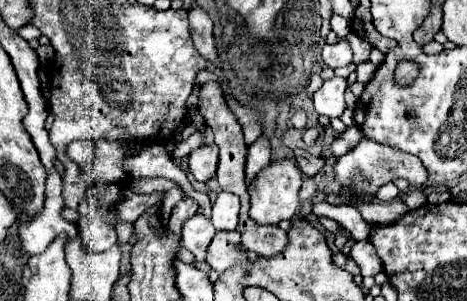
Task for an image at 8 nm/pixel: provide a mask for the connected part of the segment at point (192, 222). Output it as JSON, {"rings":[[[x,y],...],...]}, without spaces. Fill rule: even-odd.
{"rings":[[[195,214],[193,218],[189,218],[185,224],[183,224],[183,232],[181,232],[181,242],[183,246],[195,254],[197,262],[203,262],[205,260],[205,254],[207,254],[207,246],[211,244],[213,236],[215,236],[215,228],[213,224],[201,216],[201,214]]]}

